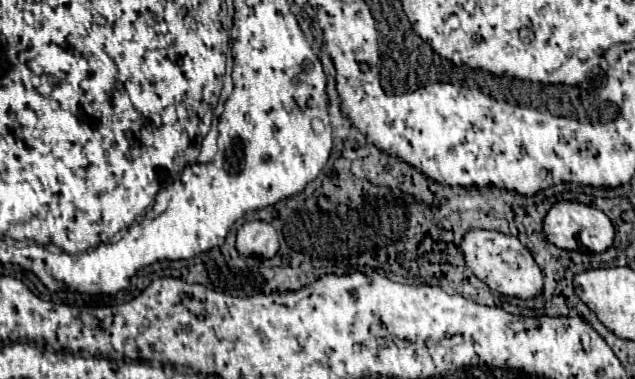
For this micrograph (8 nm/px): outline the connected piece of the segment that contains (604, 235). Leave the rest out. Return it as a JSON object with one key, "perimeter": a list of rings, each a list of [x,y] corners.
{"perimeter":[[[578,202],[554,204],[544,218],[544,232],[554,246],[564,250],[574,250],[574,252],[588,248],[588,252],[600,254],[600,252],[606,252],[614,242],[614,226],[610,218],[602,210],[586,206],[586,204],[578,204]]]}

